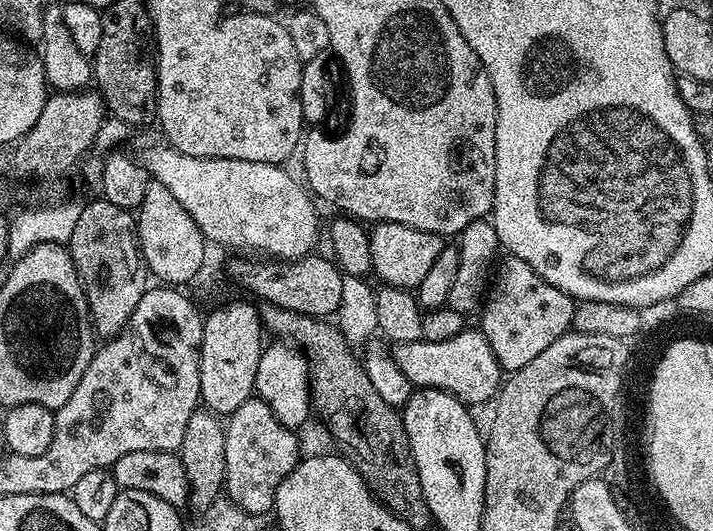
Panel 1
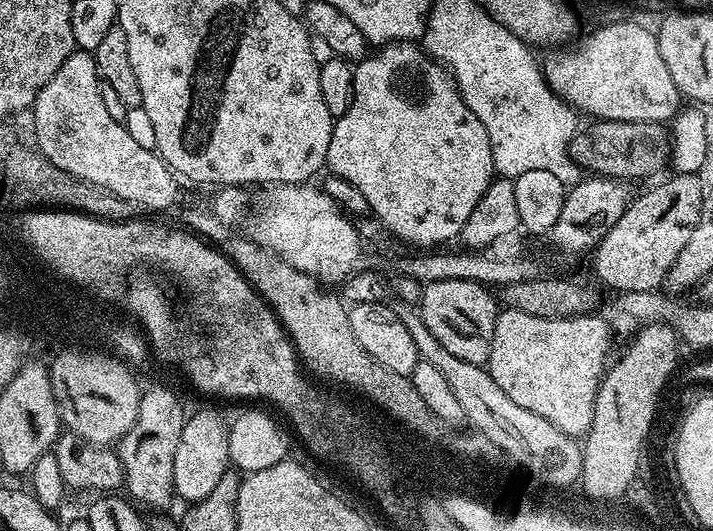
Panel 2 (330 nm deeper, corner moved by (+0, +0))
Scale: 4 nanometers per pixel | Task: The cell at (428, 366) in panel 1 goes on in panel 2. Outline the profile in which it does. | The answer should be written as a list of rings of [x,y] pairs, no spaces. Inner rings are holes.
[[[504,308],[496,317],[496,329],[490,341],[487,370],[490,378],[502,386],[510,402],[518,402],[530,414],[554,422],[558,430],[580,438],[588,433],[594,418],[596,395],[604,379],[609,363],[608,347],[612,344],[612,332],[600,314],[566,318],[534,318],[534,314],[522,314],[522,310]]]

